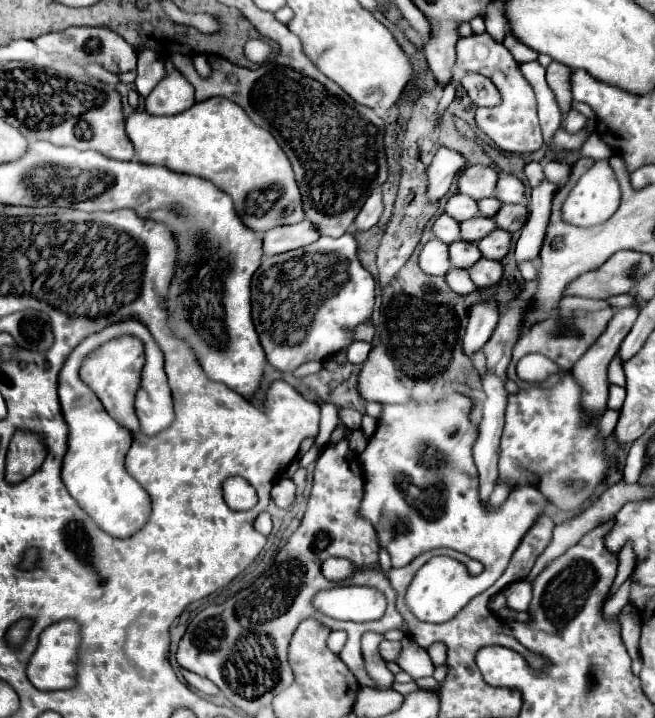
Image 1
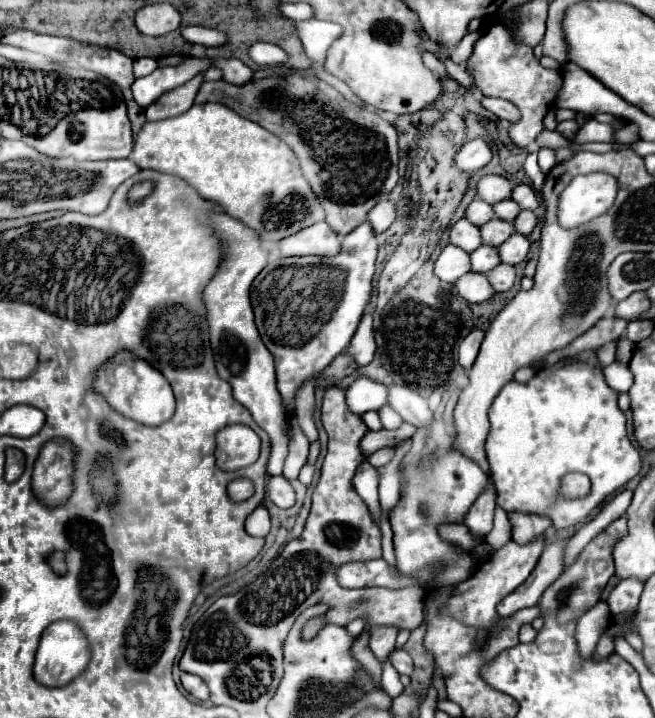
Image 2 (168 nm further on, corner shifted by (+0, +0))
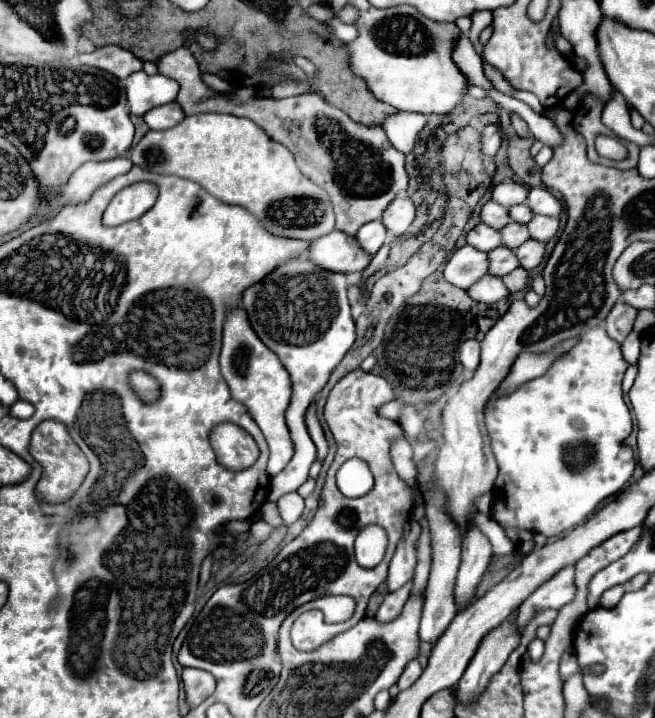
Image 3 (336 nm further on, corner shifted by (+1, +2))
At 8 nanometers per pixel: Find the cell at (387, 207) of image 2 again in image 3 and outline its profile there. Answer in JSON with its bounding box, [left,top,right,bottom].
[382,198,414,236]

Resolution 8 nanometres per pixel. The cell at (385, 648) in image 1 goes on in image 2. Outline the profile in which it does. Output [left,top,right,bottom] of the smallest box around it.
[391,650,413,676]

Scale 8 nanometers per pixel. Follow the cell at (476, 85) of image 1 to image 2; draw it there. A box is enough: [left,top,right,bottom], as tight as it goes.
[481,96,521,122]

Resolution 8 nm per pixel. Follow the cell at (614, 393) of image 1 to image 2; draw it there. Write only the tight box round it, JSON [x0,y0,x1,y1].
[603,360,633,392]

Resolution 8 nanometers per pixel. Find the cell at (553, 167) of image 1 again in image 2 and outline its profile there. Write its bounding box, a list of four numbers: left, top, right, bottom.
[539,148,557,174]

